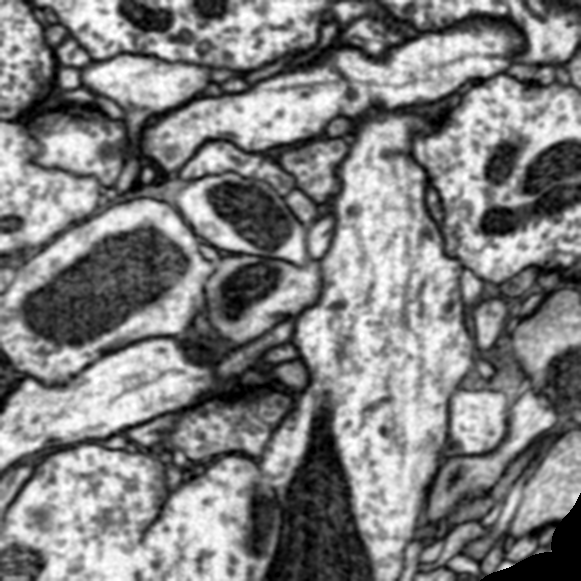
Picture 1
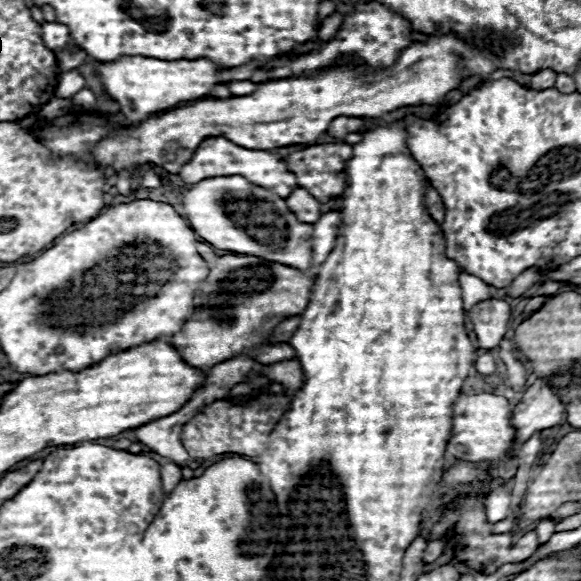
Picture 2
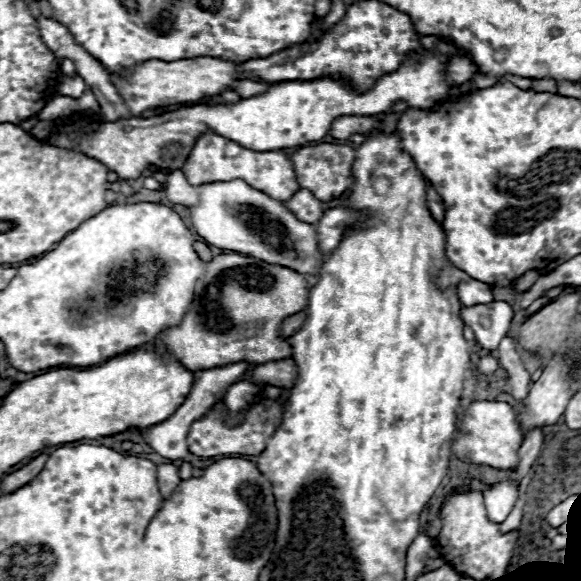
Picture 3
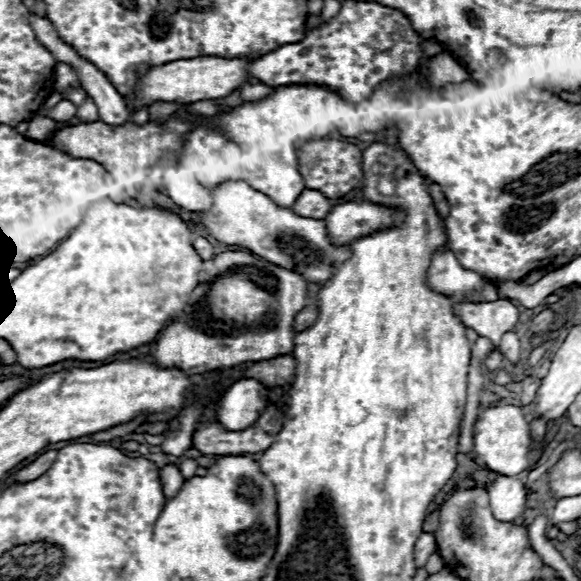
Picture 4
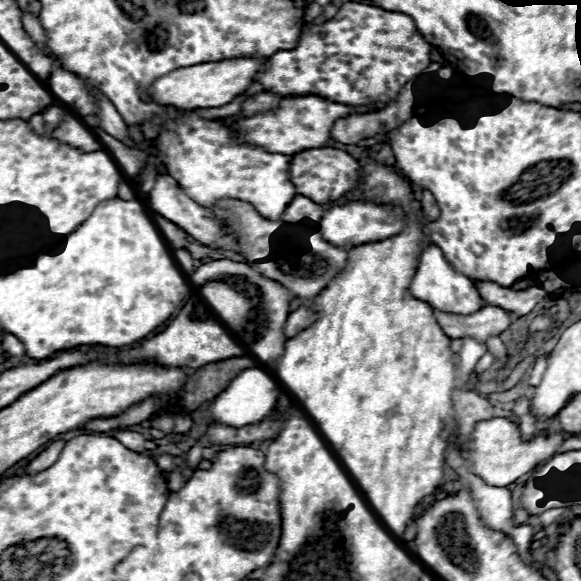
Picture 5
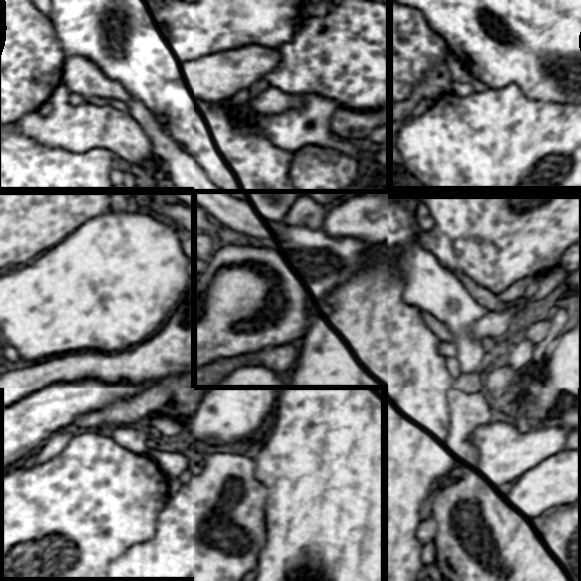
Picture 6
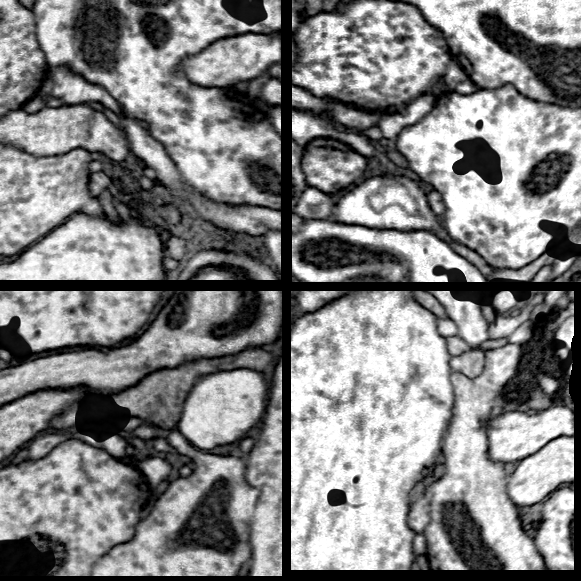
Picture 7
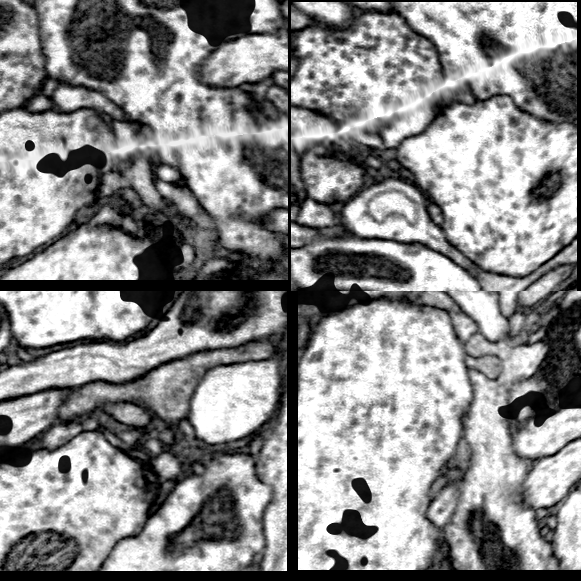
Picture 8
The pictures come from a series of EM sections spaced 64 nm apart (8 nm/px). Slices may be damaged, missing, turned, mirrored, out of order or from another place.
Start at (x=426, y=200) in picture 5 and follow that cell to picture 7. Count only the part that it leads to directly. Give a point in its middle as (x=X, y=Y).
(x=435, y=202)

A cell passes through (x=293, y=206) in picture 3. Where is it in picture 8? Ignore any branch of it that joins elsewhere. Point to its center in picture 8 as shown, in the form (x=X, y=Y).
(x=314, y=215)

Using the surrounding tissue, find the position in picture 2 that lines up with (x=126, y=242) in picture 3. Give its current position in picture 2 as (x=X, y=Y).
(x=126, y=242)

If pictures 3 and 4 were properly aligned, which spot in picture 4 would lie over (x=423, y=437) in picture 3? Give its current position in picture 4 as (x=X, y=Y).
(x=427, y=436)

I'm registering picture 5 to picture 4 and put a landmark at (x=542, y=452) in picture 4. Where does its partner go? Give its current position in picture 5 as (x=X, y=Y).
(x=530, y=460)

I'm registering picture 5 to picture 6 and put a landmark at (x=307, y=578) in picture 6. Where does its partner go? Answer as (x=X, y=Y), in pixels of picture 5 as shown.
(x=318, y=571)

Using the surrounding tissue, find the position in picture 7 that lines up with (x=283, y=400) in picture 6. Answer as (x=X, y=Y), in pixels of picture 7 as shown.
(x=272, y=400)

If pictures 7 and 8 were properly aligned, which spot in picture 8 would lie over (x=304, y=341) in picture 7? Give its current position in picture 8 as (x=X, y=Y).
(x=325, y=340)

